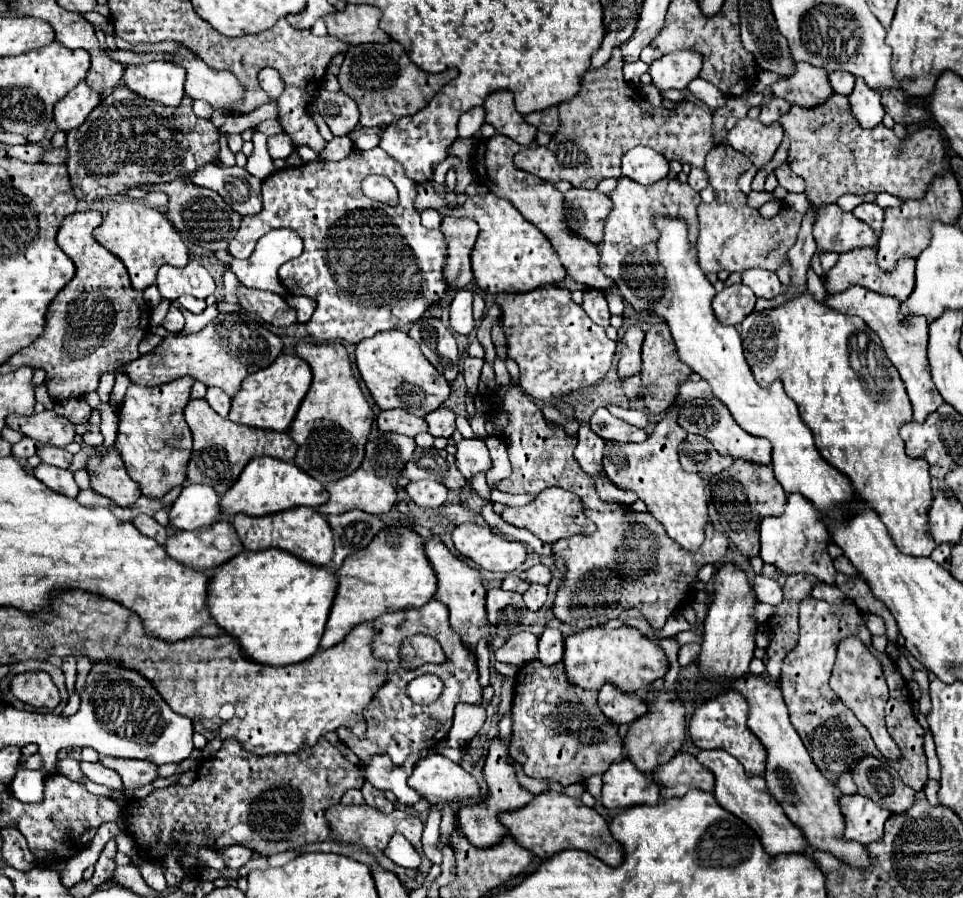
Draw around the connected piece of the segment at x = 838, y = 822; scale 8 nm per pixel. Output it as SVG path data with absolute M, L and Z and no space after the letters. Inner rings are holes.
M746 675L744 679L736 681L732 687L738 689L750 703L748 727L752 733L756 733L756 737L762 741L762 745L768 751L768 763L764 775L766 785L772 797L782 805L788 819L802 831L808 845L812 849L820 849L836 855L836 859L848 863L848 867L854 869L872 867L872 857L866 851L866 845L844 839L844 817L836 797L836 785L824 773L820 773L806 745L800 741L800 735L796 733L796 729L788 719L788 709L784 705L782 691L776 685L770 685L756 675Z

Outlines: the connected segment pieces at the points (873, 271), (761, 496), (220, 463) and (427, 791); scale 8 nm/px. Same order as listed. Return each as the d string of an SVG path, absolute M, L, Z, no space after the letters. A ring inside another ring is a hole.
M860 247L860 249L852 249L848 253L842 253L838 263L826 273L826 289L830 293L840 293L844 289L848 289L850 285L860 285L860 287L866 287L866 289L872 289L876 293L882 293L882 295L894 295L898 297L900 301L906 301L910 297L910 293L914 291L914 265L916 265L916 259L900 259L896 263L896 267L888 273L880 271L878 263L876 263L876 249L874 247Z
M736 459L728 469L710 477L712 503L720 515L720 525L732 543L746 555L756 557L760 551L758 525L766 515L782 515L786 505L786 491L776 481L770 465L752 465L752 461Z
M190 399L184 409L184 417L194 437L194 451L188 463L188 481L210 485L212 489L216 489L216 493L226 493L250 459L268 455L282 461L292 461L298 449L288 433L234 423L228 417L220 417L206 399Z
M436 753L414 765L408 785L428 799L430 805L452 805L480 797L478 781L464 767Z

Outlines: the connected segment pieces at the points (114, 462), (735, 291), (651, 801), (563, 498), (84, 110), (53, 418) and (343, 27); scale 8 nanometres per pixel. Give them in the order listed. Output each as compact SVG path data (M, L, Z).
M108 449L102 457L96 451L86 467L90 473L90 487L100 495L110 497L116 505L128 507L140 497L140 487L128 477L116 449Z
M738 283L716 293L712 299L712 309L722 325L738 325L748 313L752 313L754 303L756 295L752 293L752 289Z
M628 759L612 763L602 775L602 805L608 809L622 809L632 805L656 805L660 801L658 785L640 773Z
M548 487L544 489L540 495L534 497L532 503L524 505L524 507L506 507L502 511L502 519L514 527L524 527L530 533L534 533L538 539L542 539L544 543L556 543L558 539L570 537L570 535L578 535L578 533L592 533L596 527L594 523L584 515L582 511L582 501L578 495L564 491L560 487Z
M80 81L54 107L54 121L58 129L66 133L70 129L80 127L98 103L100 103L100 93L94 93L94 89L86 81Z
M52 409L34 413L30 417L12 415L12 417L8 417L6 425L24 433L26 437L32 437L40 443L48 443L48 445L56 445L56 447L64 447L64 445L72 443L74 435L76 435L74 425L66 417L54 413Z
M346 5L344 11L334 11L324 19L328 33L348 45L390 41L390 37L378 27L380 9L374 5Z

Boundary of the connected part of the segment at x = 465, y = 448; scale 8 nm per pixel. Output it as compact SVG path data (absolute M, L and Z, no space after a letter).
M462 439L456 443L456 467L470 481L476 473L486 473L492 463L482 439Z

